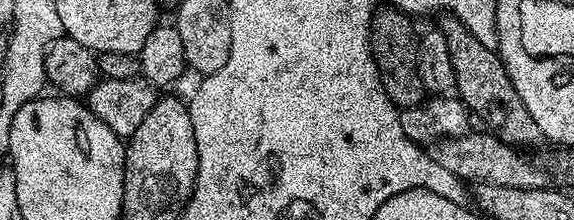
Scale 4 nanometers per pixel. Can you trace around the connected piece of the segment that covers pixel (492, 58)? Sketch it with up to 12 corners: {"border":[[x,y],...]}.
{"border":[[440,24],[457,98],[511,145],[543,142],[502,56]]}

